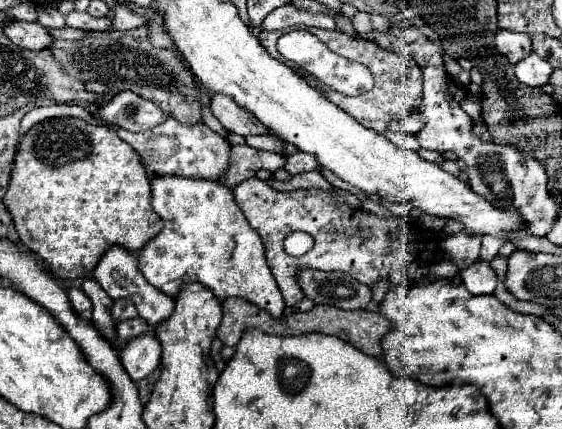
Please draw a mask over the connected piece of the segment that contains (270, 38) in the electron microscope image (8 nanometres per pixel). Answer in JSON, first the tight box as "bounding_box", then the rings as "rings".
{"bounding_box":[258,30,292,64],"rings":[[[283,30],[261,31],[260,34],[258,34],[258,40],[260,40],[260,44],[268,50],[268,54],[270,54],[270,56],[274,56],[276,60],[280,60],[282,64],[292,64],[292,62],[284,60],[284,58],[280,56],[280,52],[276,49],[277,41],[283,34]]]}

